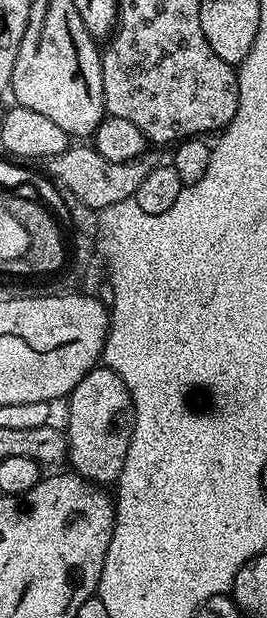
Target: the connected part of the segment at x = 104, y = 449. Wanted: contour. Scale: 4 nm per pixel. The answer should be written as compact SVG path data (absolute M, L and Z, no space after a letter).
M96 367L76 383L71 391L70 418L64 424L68 442L68 461L78 476L92 481L99 487L117 482L128 455L130 436L134 434L134 404L130 398L130 388L116 375L116 371Z

